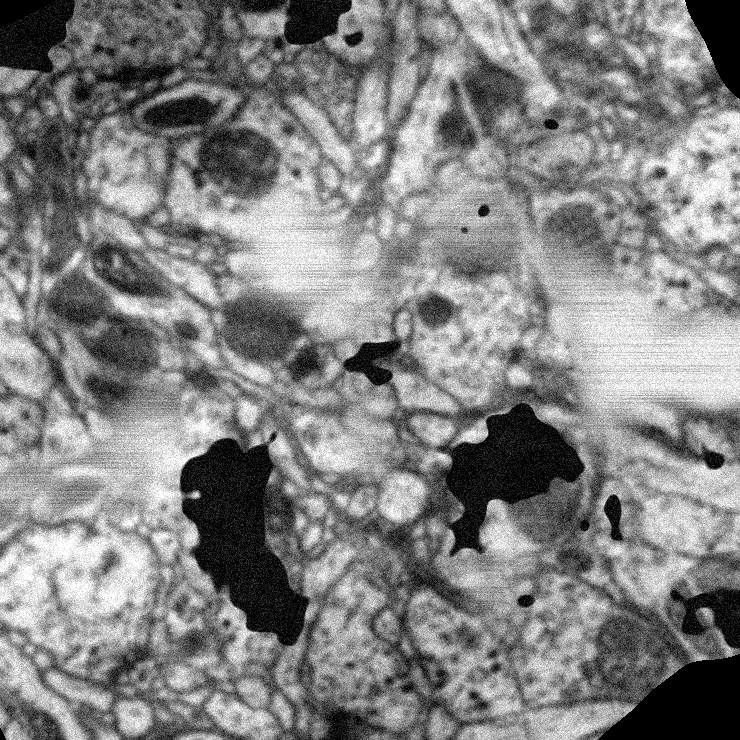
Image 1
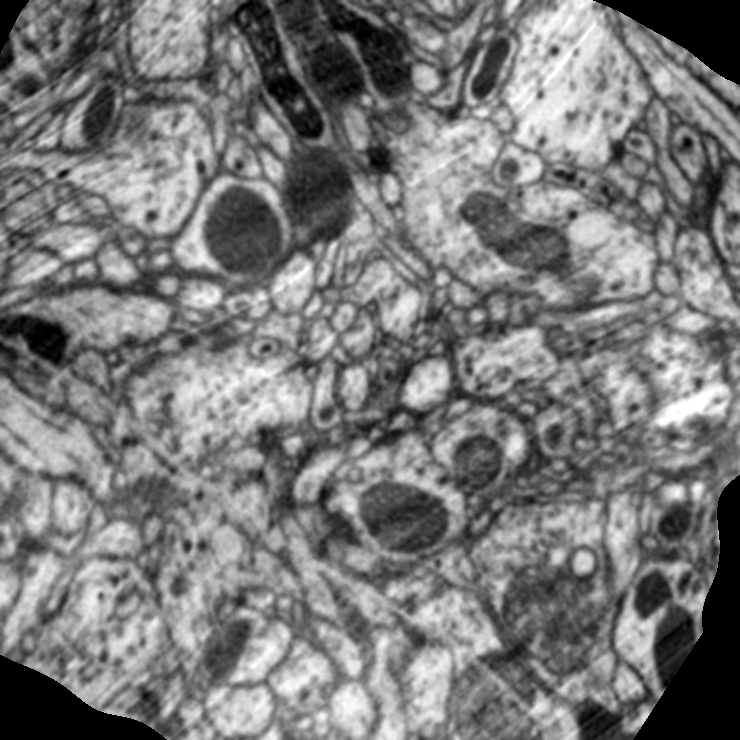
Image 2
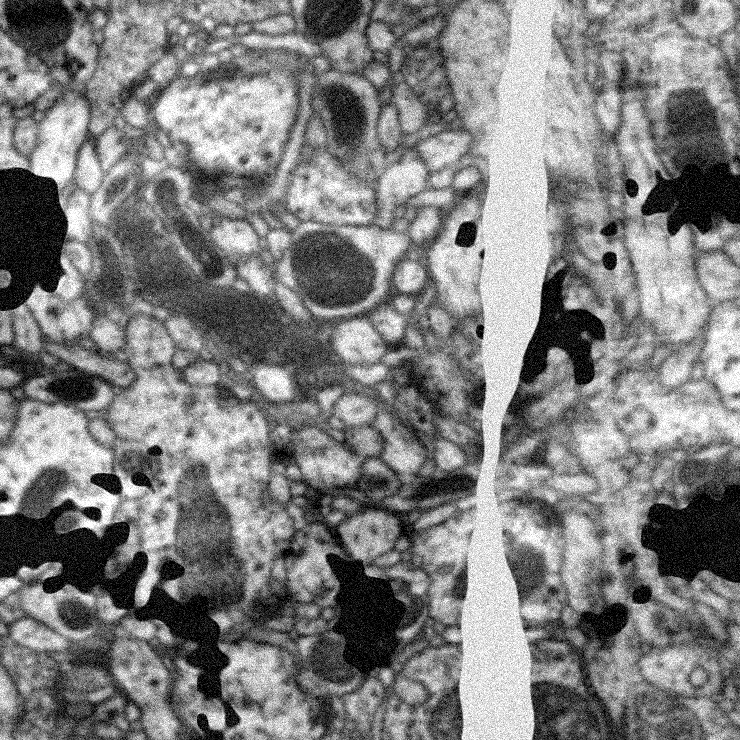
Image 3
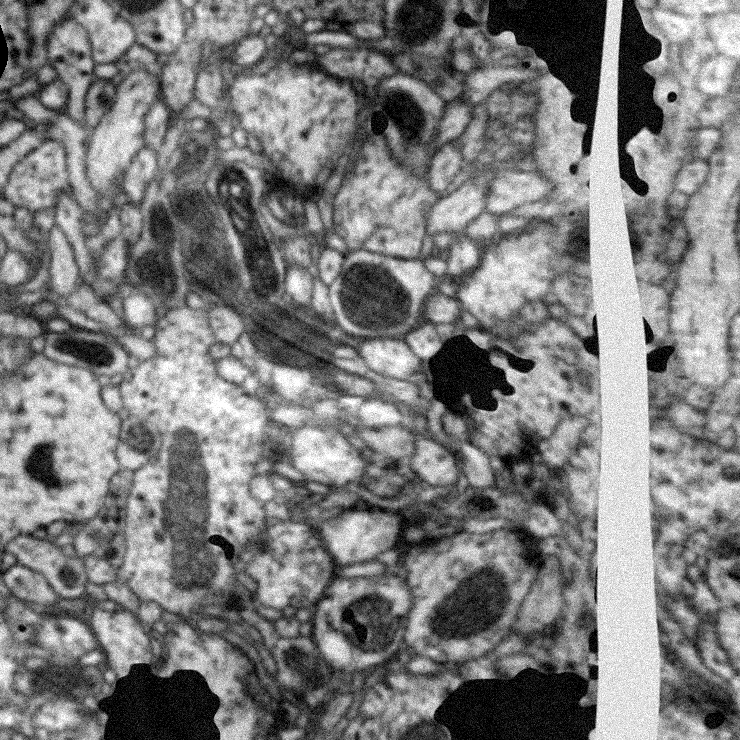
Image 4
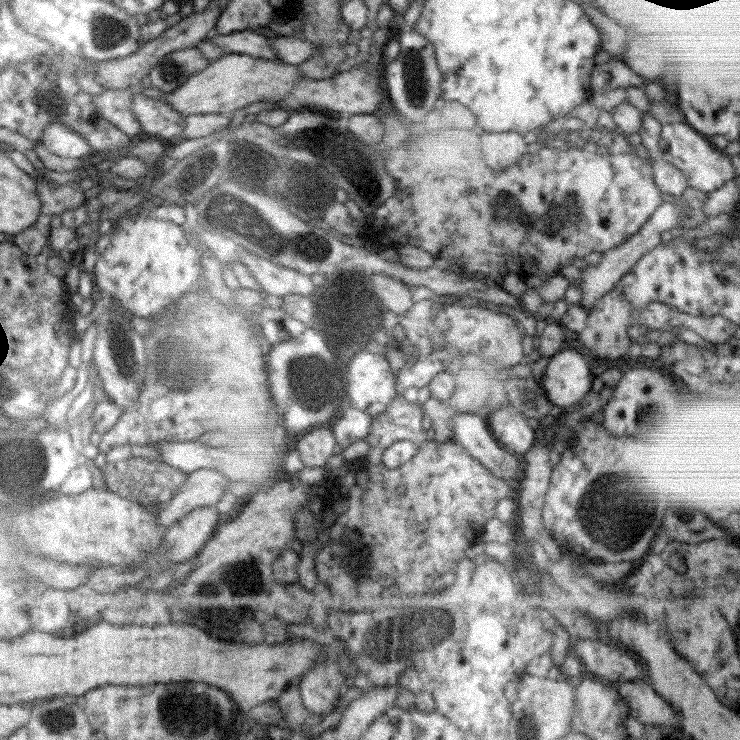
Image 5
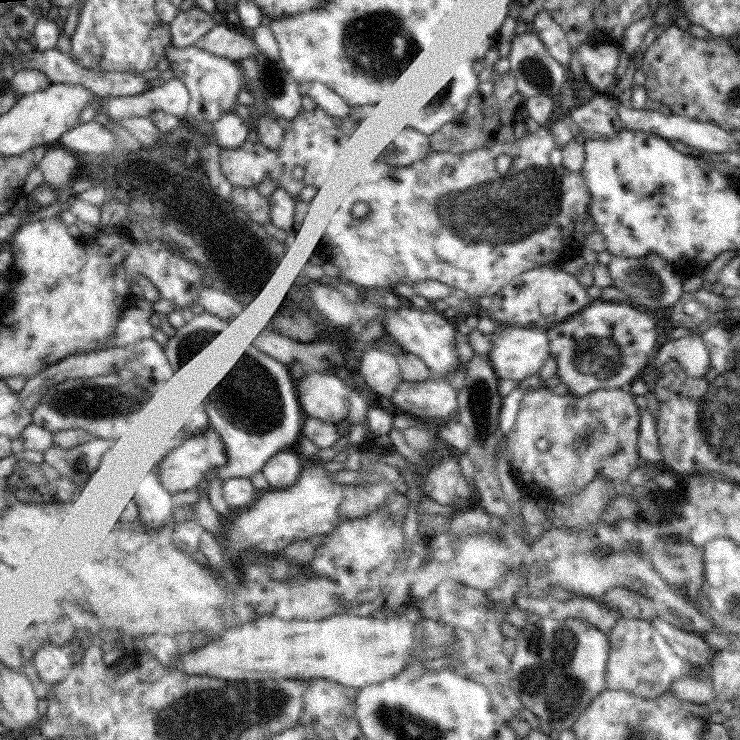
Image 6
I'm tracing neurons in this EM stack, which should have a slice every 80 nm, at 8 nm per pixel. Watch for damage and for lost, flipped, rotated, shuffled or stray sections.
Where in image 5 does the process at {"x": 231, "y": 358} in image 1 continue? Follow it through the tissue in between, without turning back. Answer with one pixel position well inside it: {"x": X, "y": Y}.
{"x": 397, "y": 297}

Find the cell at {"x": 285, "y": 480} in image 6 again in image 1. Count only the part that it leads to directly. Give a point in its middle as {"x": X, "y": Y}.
{"x": 366, "y": 251}

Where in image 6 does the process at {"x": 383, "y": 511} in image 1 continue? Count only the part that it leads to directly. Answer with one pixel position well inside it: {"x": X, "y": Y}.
{"x": 521, "y": 349}

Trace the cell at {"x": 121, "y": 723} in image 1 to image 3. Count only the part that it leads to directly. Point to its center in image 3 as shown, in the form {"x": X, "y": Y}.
{"x": 27, "y": 632}

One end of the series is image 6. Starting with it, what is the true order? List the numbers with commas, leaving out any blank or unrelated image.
6, 3, 4, 2, 5, 1

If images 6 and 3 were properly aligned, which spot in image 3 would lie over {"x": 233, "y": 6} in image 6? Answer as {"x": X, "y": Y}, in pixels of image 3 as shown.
{"x": 0, "y": 362}

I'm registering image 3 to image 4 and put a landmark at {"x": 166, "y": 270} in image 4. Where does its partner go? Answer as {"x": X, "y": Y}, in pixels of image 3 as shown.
{"x": 114, "y": 288}

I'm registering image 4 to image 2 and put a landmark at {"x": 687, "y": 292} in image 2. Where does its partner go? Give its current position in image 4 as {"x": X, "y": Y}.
{"x": 143, "y": 635}

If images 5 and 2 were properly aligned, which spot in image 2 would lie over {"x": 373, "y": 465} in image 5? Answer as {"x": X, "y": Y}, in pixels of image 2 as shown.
{"x": 238, "y": 339}

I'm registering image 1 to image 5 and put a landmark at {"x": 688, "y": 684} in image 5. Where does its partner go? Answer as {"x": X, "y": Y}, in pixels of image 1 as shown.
{"x": 726, "y": 496}

